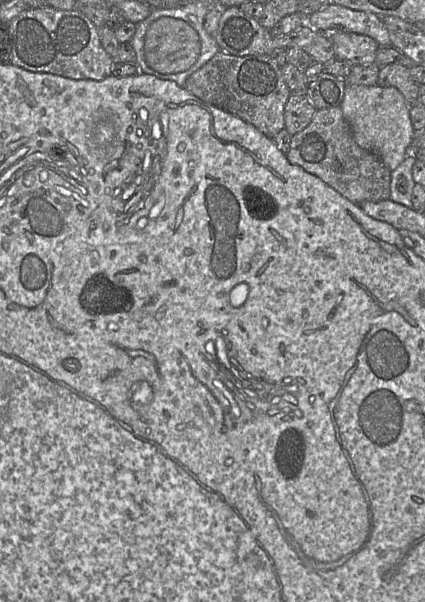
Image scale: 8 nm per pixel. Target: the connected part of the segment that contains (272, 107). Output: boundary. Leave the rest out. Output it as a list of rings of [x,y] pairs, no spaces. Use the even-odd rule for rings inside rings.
[[[219,51],[188,77],[184,88],[199,99],[252,124],[269,138],[285,128],[284,108],[290,90],[281,67],[269,55],[234,56]]]

